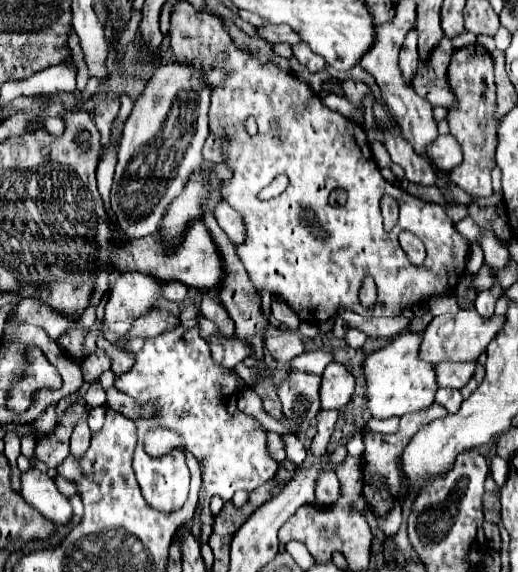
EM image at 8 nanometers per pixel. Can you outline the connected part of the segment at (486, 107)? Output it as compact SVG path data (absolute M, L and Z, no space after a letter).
M475 44L475 48L465 46L461 50L455 50L449 64L449 84L453 86L453 92L459 100L459 108L449 110L447 122L451 134L463 148L463 162L451 172L453 184L463 188L473 198L489 198L493 194L491 170L495 166L495 146L497 146L497 122L493 118L497 100L493 82L493 60L489 58L489 52L479 44Z

